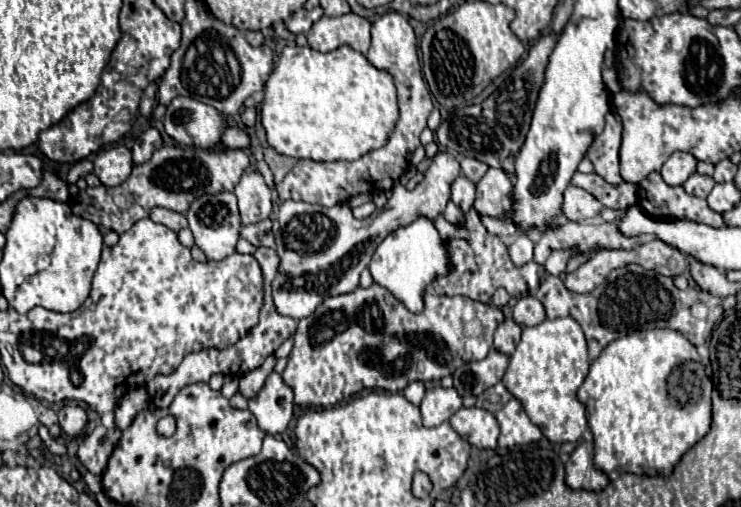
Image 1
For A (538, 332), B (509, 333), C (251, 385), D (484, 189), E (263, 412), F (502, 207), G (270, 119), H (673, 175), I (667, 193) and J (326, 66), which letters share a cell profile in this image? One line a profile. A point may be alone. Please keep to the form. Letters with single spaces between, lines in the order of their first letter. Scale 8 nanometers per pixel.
A
B
C
D F
E
G J
H
I

